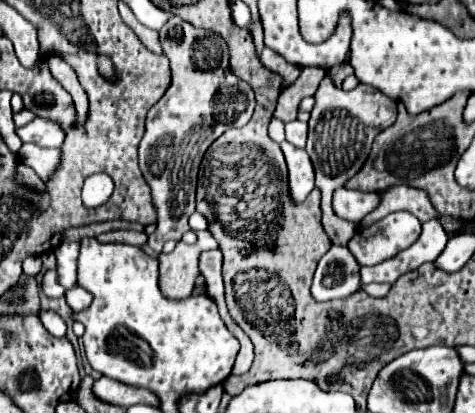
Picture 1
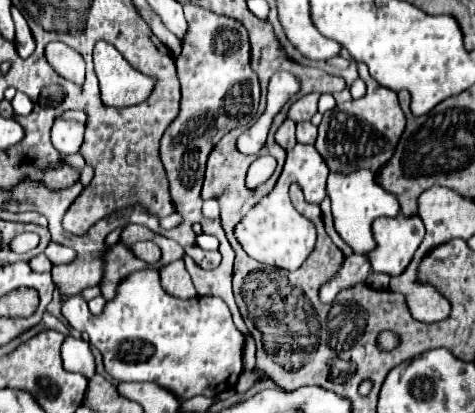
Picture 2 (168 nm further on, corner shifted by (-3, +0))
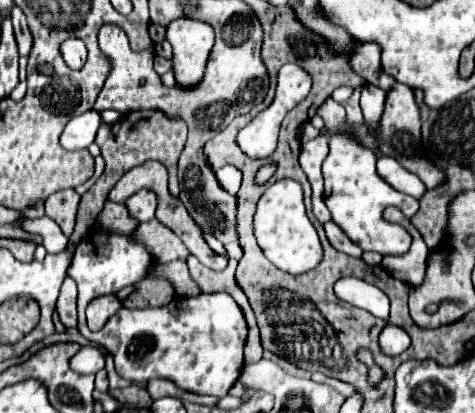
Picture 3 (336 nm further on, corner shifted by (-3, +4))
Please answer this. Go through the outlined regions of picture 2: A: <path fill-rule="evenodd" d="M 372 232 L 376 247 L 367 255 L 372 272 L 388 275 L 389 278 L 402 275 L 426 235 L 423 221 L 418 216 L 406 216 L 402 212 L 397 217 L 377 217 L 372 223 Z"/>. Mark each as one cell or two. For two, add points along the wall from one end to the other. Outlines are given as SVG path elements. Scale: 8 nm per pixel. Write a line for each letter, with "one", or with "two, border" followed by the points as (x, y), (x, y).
A: one

